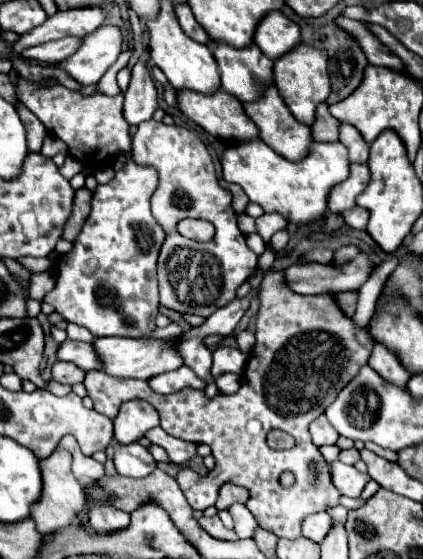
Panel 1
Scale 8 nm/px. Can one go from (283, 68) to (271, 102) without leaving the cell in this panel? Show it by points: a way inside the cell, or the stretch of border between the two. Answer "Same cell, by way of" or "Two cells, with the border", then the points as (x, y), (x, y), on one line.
Two cells, with the border (275, 84), (292, 115), (300, 123), (311, 127)

